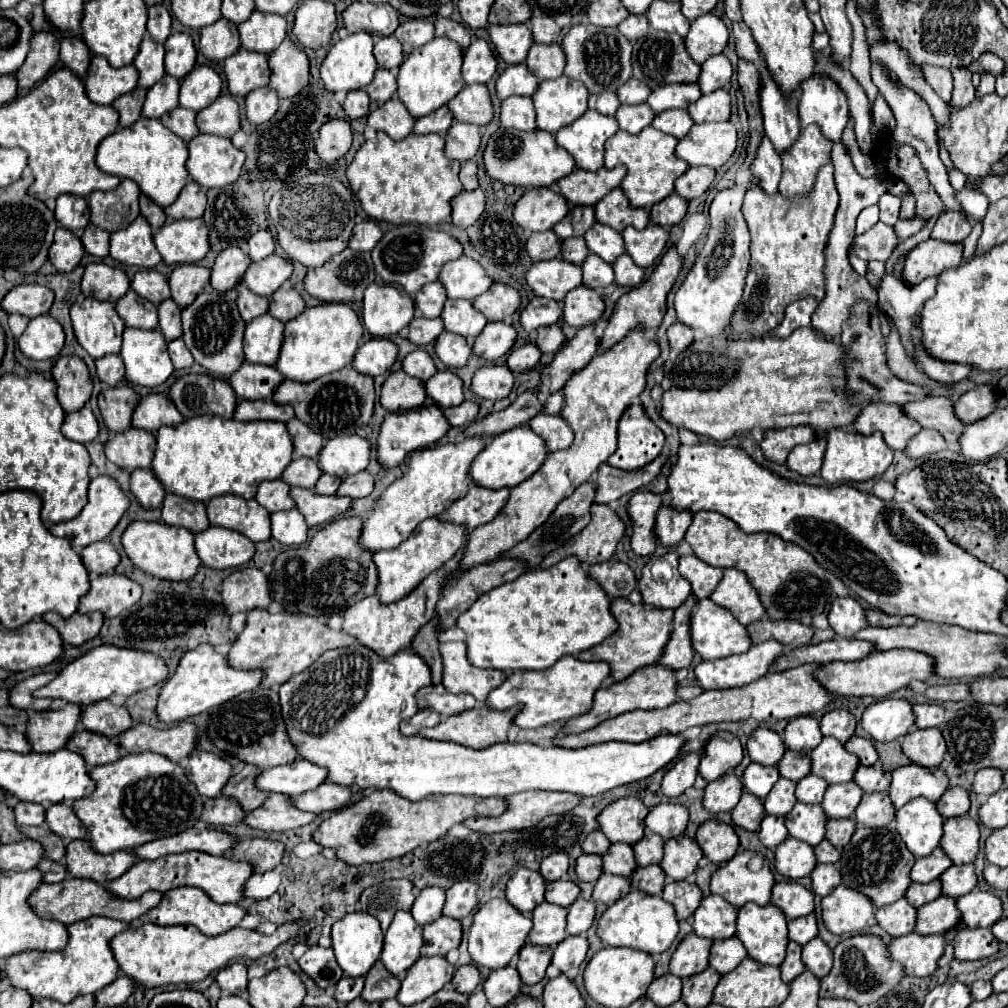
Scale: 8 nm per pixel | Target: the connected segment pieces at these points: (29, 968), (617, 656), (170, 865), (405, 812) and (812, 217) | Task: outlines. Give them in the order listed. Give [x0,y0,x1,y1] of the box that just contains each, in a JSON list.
[[2,916,130,1004],[578,598,674,680],[106,852,252,904],[314,788,508,866],[732,164,838,338]]

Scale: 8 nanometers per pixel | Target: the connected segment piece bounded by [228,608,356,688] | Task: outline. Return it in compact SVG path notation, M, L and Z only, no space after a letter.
M254 608L248 612L246 628L234 642L228 662L238 668L238 670L252 670L252 668L262 668L264 670L264 680L262 686L270 688L272 684L282 684L294 674L306 670L314 660L318 660L326 650L332 648L342 648L354 644L356 638L346 634L344 630L332 630L328 624L320 622L314 616L300 616L300 614L290 614L290 612L278 612L270 614L268 610Z

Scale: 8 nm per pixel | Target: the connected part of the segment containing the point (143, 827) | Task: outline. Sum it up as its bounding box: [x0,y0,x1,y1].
[74,752,204,854]

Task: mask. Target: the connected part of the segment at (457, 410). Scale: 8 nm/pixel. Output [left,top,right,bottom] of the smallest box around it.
[444,400,478,428]

